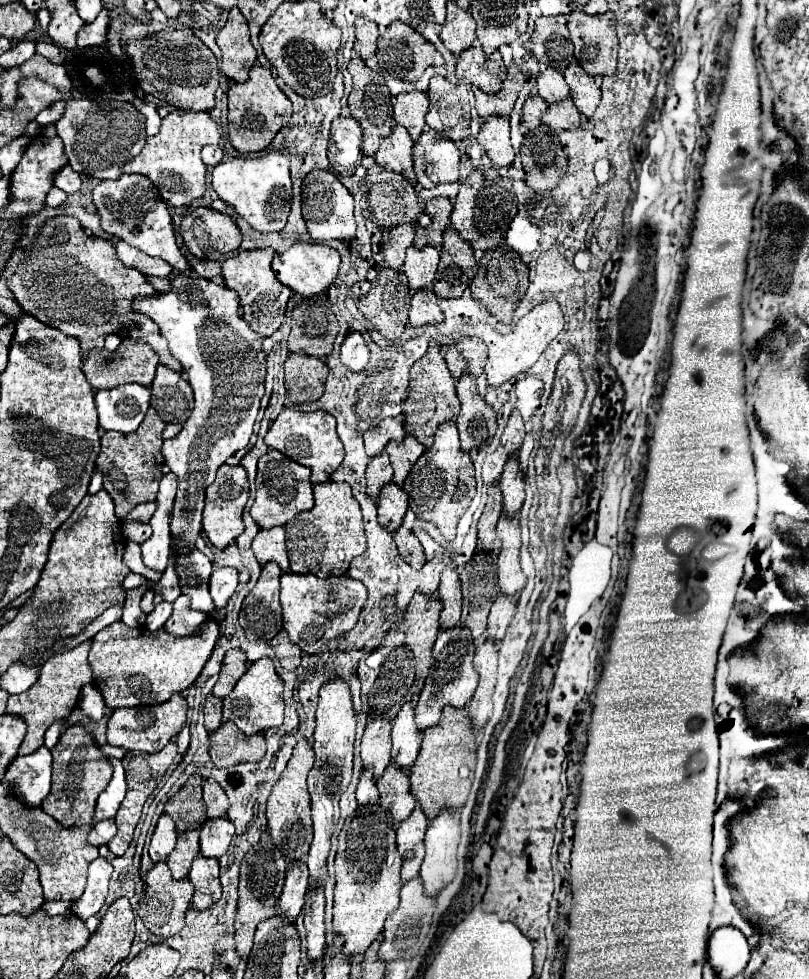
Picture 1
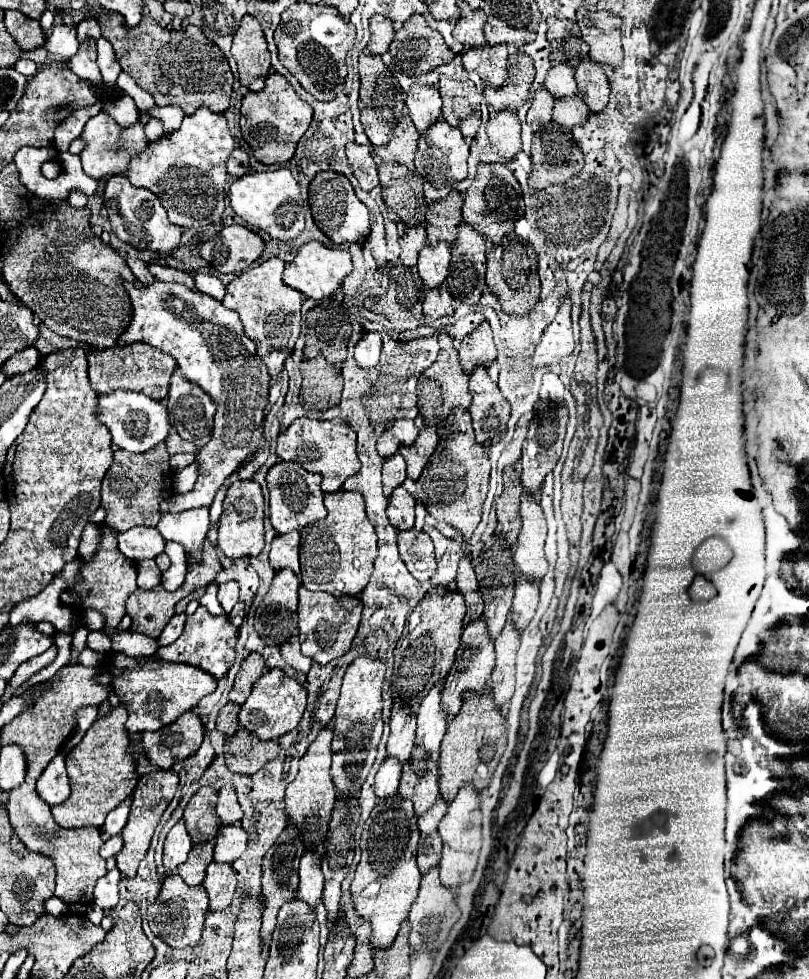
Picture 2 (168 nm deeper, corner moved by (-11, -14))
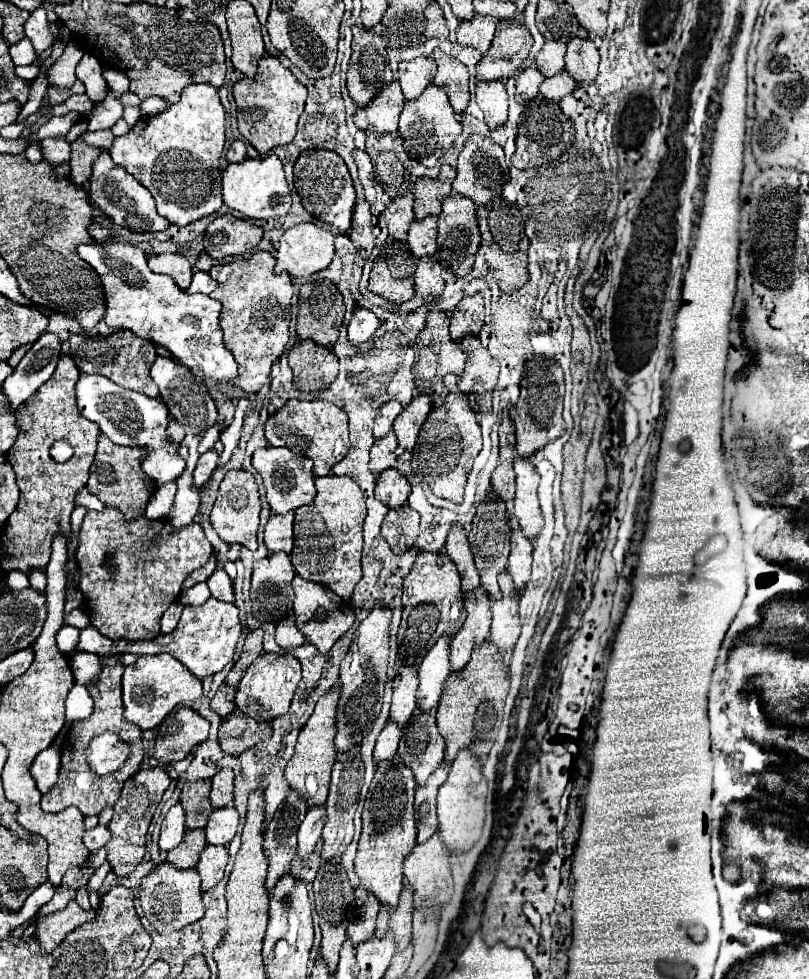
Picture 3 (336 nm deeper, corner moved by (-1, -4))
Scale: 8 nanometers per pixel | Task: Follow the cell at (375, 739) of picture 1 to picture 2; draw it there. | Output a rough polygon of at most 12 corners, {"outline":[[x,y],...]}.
{"outline":[[394,720],[388,754],[406,762],[414,748],[416,720]]}

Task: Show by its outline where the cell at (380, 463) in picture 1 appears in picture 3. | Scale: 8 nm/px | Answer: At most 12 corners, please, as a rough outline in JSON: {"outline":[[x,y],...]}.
{"outline":[[388,432],[370,448],[374,476],[394,468],[396,436]]}

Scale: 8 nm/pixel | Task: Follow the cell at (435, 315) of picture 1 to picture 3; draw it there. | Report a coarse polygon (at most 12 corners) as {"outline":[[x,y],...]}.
{"outline":[[420,260],[414,280],[424,298],[444,290],[436,260]]}

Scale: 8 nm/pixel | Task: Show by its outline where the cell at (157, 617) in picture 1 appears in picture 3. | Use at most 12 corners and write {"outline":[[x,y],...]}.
{"outline":[[176,600],[162,614],[160,626],[168,634],[176,628],[182,604]]}

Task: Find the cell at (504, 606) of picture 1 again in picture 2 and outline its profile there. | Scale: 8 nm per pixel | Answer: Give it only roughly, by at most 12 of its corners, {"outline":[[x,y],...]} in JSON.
{"outline":[[516,578],[512,620],[524,630],[538,606],[538,584]]}

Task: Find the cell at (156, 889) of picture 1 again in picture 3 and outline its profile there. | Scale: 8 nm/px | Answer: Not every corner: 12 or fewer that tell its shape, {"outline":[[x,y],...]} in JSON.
{"outline":[[158,864],[140,884],[156,932],[204,916],[198,872]]}

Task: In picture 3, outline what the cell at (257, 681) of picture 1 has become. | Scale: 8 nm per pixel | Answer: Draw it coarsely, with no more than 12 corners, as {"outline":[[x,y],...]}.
{"outline":[[260,654],[236,706],[256,722],[288,712],[300,684],[290,654]]}

